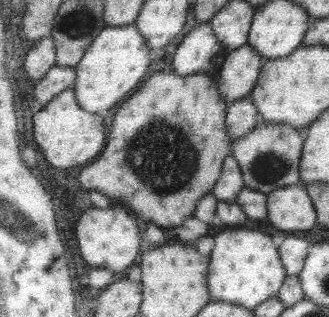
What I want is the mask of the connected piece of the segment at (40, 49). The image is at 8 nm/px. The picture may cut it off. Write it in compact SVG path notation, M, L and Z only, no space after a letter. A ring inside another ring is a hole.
M53 37L38 40L33 48L26 54L24 59L24 71L33 80L42 79L51 67L55 66L56 46Z

